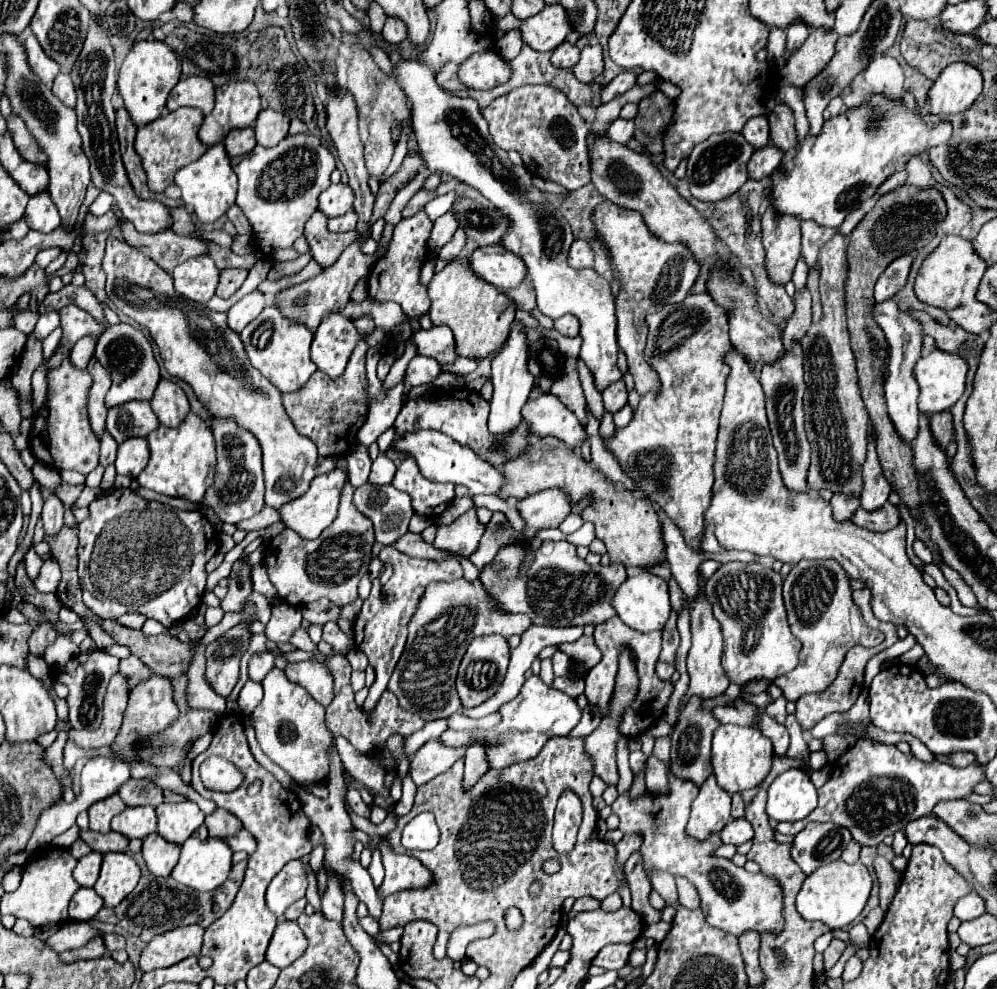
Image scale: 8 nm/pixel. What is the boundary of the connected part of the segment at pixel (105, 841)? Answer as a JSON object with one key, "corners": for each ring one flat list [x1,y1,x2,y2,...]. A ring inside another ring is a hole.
{"corners":[[82,830,82,832,80,832,80,838,82,838,92,850,98,850,98,852,102,852,102,854,112,852,112,850,122,850,122,852,126,852,126,850,128,850,128,842,130,842,126,836,116,834,116,832,98,834,98,832,90,832,90,830]]}

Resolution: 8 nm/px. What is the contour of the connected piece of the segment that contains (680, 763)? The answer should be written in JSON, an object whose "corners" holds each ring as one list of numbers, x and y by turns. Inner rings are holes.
{"corners":[[692,696,686,704,686,708,680,712,680,718,672,730,672,768,674,774,686,780,696,782,698,786,712,774,712,764,710,764,710,742,714,730,720,726,720,722,714,718,712,710,702,708,702,698]]}

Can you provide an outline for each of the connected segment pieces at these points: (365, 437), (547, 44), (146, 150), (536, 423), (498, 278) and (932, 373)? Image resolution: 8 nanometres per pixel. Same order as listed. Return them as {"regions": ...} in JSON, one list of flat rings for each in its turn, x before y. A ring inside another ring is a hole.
{"regions":[[[385,347,369,348,366,354,366,378,368,378,368,398,370,398,370,410,364,426,358,430,358,444,370,446,378,436,390,428,402,408,402,396,404,396,404,378,392,386,386,388,384,382,376,376,377,359,383,356]],[[552,4,538,12,534,18,524,20,520,32,524,42,534,50,552,52,572,32,572,24,568,20,566,10,560,4]],[[178,108,138,128,136,152,142,158,144,170,148,174,148,188,152,192,164,192,164,188,174,182,174,172,178,170,178,166,194,162,198,156,202,156,202,152,206,152,206,146,198,138,202,120,204,120,204,114,198,112,196,108]],[[550,392,542,394,536,400,526,402,522,408,522,418,528,420,536,436,540,438,554,436,562,440,570,450,590,440,576,414,558,396]],[[494,244,490,248,478,248,470,256,472,268,480,272,484,280,494,284,500,290,510,290,526,282,528,270,526,264,514,254,508,252,502,244]],[[932,350,920,358,916,364,916,380,920,384,920,398,918,408,926,414,936,414,948,410,966,390,966,374,968,374,968,360,944,350]]]}

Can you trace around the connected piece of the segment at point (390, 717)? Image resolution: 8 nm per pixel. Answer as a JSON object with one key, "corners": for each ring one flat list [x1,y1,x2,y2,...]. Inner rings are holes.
{"corners":[[296,630,294,636,290,638,290,644,294,644,294,646,300,648,300,650,312,652,312,654,314,654,314,660,322,662,322,664,330,670,330,674,334,676,334,700,326,706,326,726,330,728,330,732,332,732,334,736,344,736,358,752,362,752,362,754,366,754,366,756,380,754,380,750,382,750,382,746,386,744,386,740,388,740,390,734,400,734,402,737,407,737,424,726,425,721,420,718,420,716,414,716,414,714,402,710,400,704,398,704,398,700,396,700,396,696,394,696,392,692,388,692,388,690,380,696,380,700,378,700,378,704,372,708,372,712,366,714,364,708,354,702,354,690,352,690,352,686,350,686,350,672,352,672,352,668,350,668,350,664,348,664,346,656,340,656,340,654,324,656,324,654,318,650,318,646,310,640,308,632,304,632,304,630]]}

